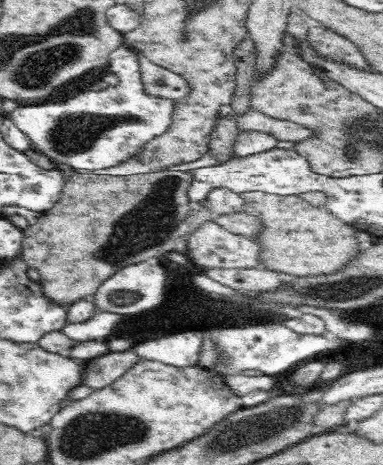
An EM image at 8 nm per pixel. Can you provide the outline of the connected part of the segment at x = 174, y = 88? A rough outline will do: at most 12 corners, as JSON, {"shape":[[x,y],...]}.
{"shape":[[139,56],[144,88],[175,100],[191,89],[182,76]]}

